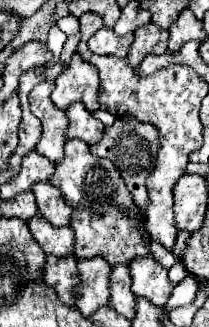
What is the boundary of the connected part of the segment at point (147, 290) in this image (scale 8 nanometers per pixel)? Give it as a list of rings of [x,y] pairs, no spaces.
[[[138,256],[130,264],[132,274],[132,292],[150,300],[156,306],[164,306],[176,288],[176,284],[168,278],[168,270],[162,268],[152,256]]]

